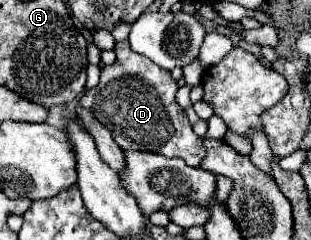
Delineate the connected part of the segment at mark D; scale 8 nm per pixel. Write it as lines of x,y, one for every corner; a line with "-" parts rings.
120,41
114,45
114,53
116,53
116,61
110,67
102,69
100,75
100,83
86,91
80,97
80,103
90,109
96,119
100,119
110,131
114,141
122,147
122,149
140,149
140,151
150,151
150,153
160,153
166,157
180,157
184,159
188,165
198,167
202,157
204,157
204,145
202,139
192,131
190,121
186,117
186,111
176,103
176,91
178,91
178,83
172,77
170,71
164,71
162,67
156,67
150,59
144,59
142,55
136,55
130,47
128,41

